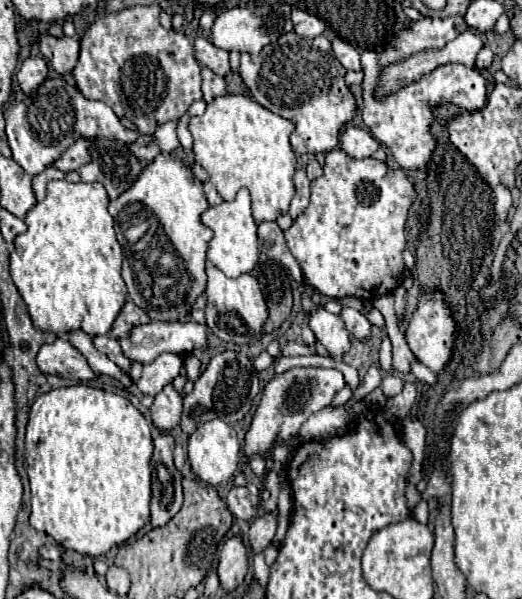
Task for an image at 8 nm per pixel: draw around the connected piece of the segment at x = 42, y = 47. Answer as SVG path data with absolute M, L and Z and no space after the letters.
M39 35L35 39L39 53L47 59L49 67L53 67L59 75L73 71L79 57L79 41L73 37L53 37Z

